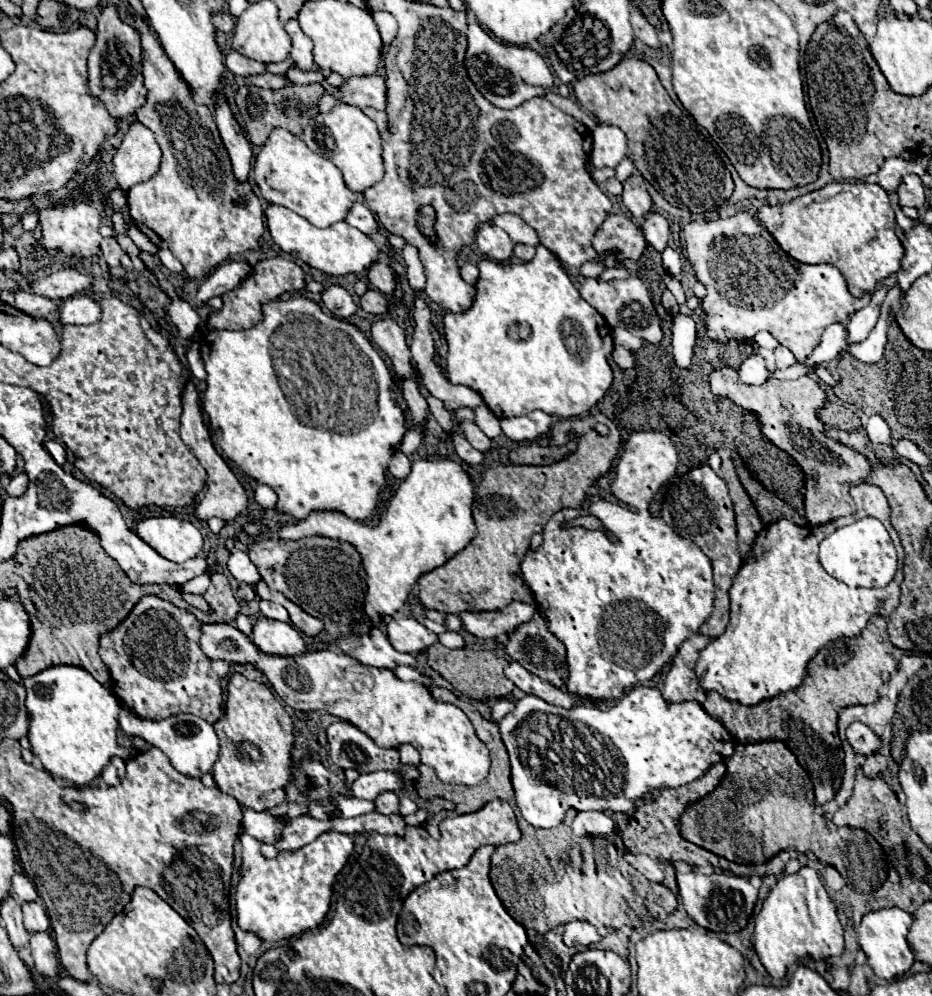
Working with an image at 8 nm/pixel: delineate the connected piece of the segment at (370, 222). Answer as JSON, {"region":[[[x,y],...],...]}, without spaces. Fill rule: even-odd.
{"region":[[[354,202],[354,204],[350,206],[350,212],[348,212],[348,216],[346,216],[346,222],[348,222],[350,226],[358,228],[360,232],[368,234],[368,236],[378,228],[378,224],[376,224],[376,220],[374,220],[374,214],[370,212],[370,208],[368,208],[364,202]]]}

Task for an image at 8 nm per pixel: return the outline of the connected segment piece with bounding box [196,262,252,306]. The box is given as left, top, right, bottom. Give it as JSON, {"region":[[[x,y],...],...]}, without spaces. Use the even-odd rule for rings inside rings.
{"region":[[[248,262],[220,264],[198,288],[196,306],[204,306],[210,298],[222,296],[224,292],[232,290],[236,284],[240,284],[240,280],[244,280],[244,276],[248,276],[248,272],[252,272],[252,266]]]}

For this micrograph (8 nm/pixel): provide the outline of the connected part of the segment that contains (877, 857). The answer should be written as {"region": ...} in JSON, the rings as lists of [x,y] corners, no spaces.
{"region":[[[782,742],[738,744],[726,766],[722,780],[726,786],[718,786],[698,804],[688,806],[688,812],[682,816],[682,836],[686,840],[740,864],[762,864],[782,850],[814,852],[821,863],[834,866],[856,892],[872,894],[884,884],[888,862],[882,846],[878,842],[872,844],[874,838],[864,830],[834,826],[832,820],[816,814],[812,782]]]}

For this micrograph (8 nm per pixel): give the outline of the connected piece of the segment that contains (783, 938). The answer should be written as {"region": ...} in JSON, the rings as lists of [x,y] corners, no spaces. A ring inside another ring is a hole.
{"region":[[[802,866],[796,874],[780,876],[776,886],[766,896],[762,910],[754,918],[752,944],[772,978],[784,978],[786,968],[798,958],[810,956],[814,960],[840,956],[844,950],[842,924],[836,916],[836,906],[832,904],[826,888],[814,868]]]}

